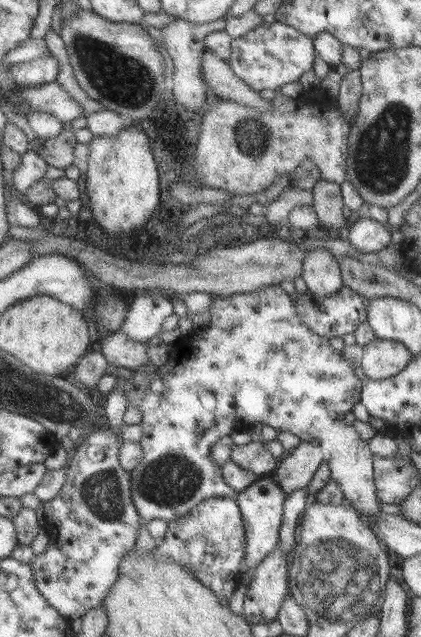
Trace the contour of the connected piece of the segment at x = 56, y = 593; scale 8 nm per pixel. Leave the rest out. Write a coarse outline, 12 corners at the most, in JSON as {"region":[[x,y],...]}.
{"region":[[109,427],[43,503],[34,584],[70,621],[102,605],[139,537]]}

